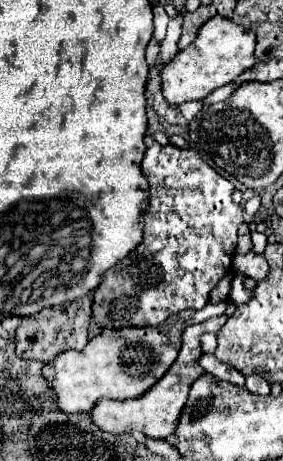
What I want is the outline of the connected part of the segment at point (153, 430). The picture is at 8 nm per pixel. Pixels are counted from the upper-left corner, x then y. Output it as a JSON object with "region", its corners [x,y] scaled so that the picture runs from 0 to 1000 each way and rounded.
{"region":[[[756,688],[735,692],[721,701],[700,705],[671,705],[650,727],[643,727],[643,757],[629,779],[608,787],[608,796],[587,805],[587,813],[537,839],[523,844],[502,861],[488,866],[438,866],[438,870],[403,870],[403,866],[360,866],[353,874],[339,874],[339,887],[318,892],[332,918],[389,939],[466,939],[466,935],[495,935],[516,948],[537,952],[587,952],[601,944],[622,939],[622,913],[636,909],[636,896],[664,870],[664,848],[678,839],[678,831],[721,813],[721,800],[707,800],[700,779],[714,770],[714,753],[707,753],[707,731],[735,718],[770,722],[784,714],[784,705],[799,701],[799,688]]]}

